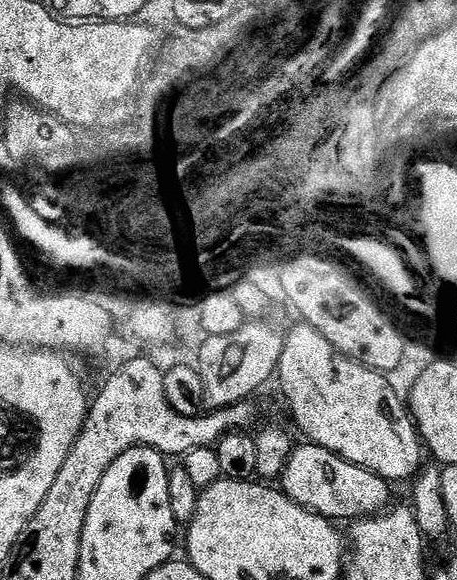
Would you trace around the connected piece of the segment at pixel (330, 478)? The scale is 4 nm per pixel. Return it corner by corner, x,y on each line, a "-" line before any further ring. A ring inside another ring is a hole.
310,442
292,451
281,477
281,491
289,499
332,522
354,522
382,513
392,503
391,488
377,474

